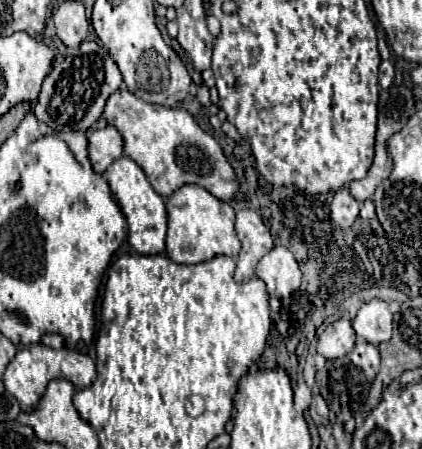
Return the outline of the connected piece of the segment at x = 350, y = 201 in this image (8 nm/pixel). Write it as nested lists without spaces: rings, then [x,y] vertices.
[[[341,188],[331,202],[331,218],[337,226],[349,228],[359,218],[359,202],[349,194],[347,188]]]

